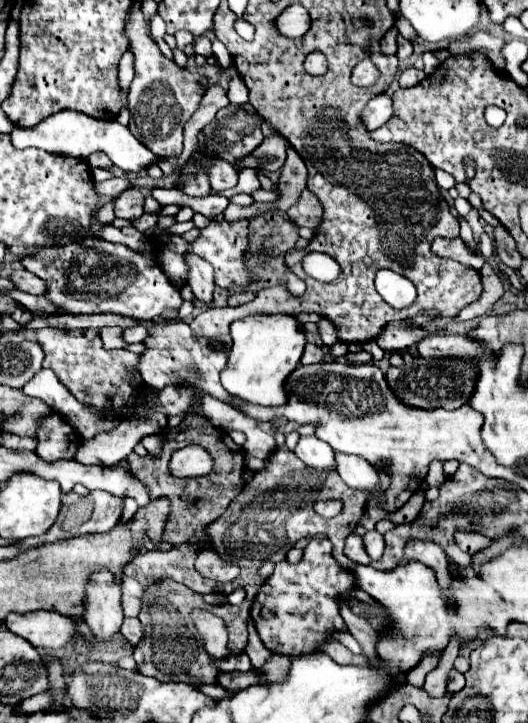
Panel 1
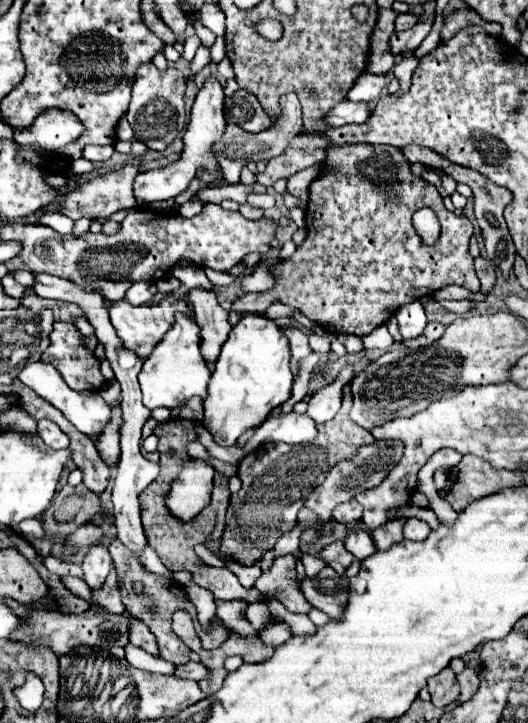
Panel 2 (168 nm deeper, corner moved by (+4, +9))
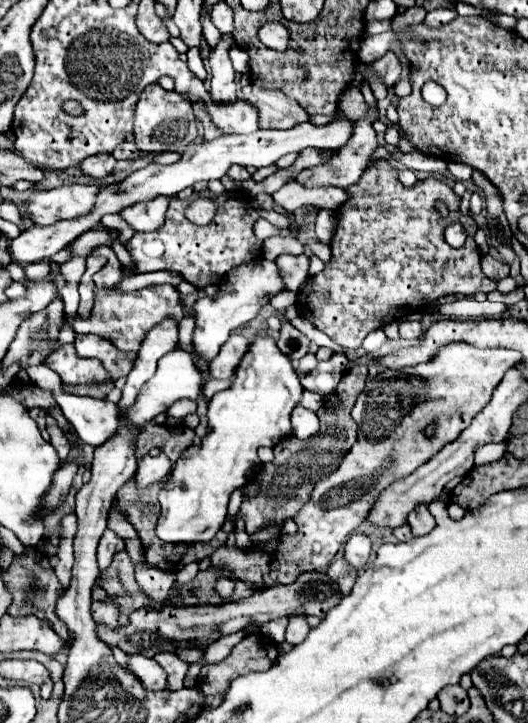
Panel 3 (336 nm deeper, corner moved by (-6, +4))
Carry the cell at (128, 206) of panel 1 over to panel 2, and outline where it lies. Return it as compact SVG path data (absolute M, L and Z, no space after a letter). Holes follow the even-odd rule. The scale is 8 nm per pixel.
M124 165L118 171L110 171L104 175L98 175L86 183L80 183L72 191L62 191L62 205L58 207L60 213L64 213L70 219L96 219L96 217L110 217L112 213L120 209L132 209L134 207L134 193L132 193L132 183L134 177L138 175L138 165Z

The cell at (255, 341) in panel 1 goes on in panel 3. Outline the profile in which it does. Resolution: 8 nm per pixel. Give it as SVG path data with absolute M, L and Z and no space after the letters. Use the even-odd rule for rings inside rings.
M268 334L256 336L256 340L250 344L248 352L240 360L232 386L224 392L216 392L208 404L208 434L202 438L200 446L188 448L180 460L174 464L174 470L170 472L170 478L166 480L164 488L158 494L160 500L160 518L156 534L158 538L166 542L210 542L214 534L220 530L228 498L234 488L242 488L254 474L258 472L260 460L256 456L256 450L260 446L274 446L278 440L286 438L286 434L292 432L290 428L290 414L302 400L302 384L300 374L294 370L290 358L276 346L276 340Z

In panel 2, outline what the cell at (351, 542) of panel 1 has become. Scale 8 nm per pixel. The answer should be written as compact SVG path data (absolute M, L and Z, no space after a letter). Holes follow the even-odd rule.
M334 541L334 543L330 543L328 547L324 547L324 549L318 553L318 557L320 557L328 567L336 569L336 573L342 573L342 577L346 575L348 565L354 561L354 557L344 549L342 541Z

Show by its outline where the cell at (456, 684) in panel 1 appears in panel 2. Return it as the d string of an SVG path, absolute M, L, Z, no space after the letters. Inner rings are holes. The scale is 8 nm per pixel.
M446 667L442 673L428 679L428 691L432 695L432 705L436 707L446 707L454 703L460 697L460 687L458 687L454 671Z

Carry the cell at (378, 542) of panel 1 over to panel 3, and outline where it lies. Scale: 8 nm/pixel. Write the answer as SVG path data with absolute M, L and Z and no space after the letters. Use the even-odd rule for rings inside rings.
M352 534L350 540L346 542L346 552L344 552L344 558L356 568L360 570L368 556L370 556L370 550L372 550L372 542L366 534Z

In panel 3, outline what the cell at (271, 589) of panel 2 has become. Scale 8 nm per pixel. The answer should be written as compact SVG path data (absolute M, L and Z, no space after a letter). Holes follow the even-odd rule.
M294 616L290 618L290 624L286 628L286 640L290 644L300 644L308 632L310 632L310 626L306 622L306 616Z

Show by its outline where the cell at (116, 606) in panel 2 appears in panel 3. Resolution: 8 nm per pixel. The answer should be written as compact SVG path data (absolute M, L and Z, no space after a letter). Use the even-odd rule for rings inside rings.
M108 598L106 602L92 602L92 614L96 622L114 628L120 620L120 606L114 602L114 598Z

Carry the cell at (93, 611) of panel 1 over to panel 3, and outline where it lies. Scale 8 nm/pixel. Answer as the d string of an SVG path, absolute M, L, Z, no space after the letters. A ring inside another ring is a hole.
M106 530L100 538L100 544L98 544L98 568L100 568L100 574L104 574L108 570L108 566L112 564L112 558L116 552L124 550L124 542L122 538L118 538L112 530Z

